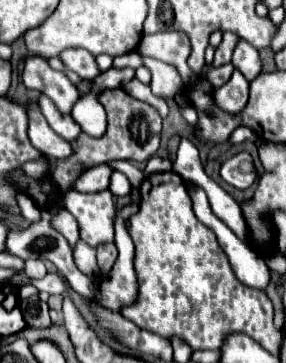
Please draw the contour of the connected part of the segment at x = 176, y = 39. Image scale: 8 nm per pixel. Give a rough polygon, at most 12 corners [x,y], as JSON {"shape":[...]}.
{"shape":[[182,31],[144,35],[138,53],[168,59],[186,87],[198,75],[186,63],[190,41]]}

